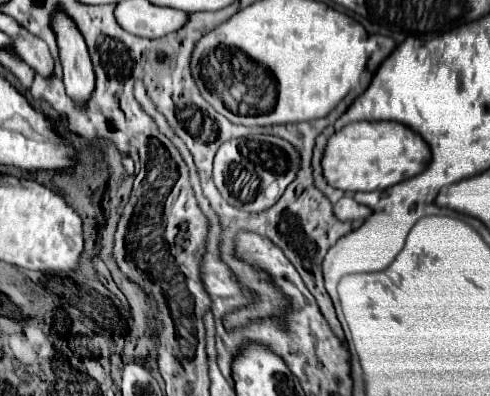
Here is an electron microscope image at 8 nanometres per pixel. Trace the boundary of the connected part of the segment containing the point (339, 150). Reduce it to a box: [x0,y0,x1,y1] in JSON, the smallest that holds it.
[323,121,431,191]

